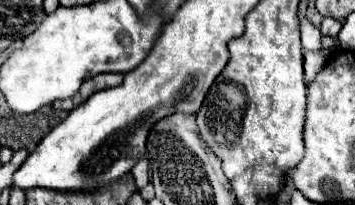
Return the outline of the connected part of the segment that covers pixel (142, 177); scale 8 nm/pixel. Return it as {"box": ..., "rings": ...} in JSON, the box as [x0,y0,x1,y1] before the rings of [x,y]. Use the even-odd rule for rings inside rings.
{"box":[133,158,149,188],"rings":[[[141,158],[135,168],[133,168],[133,178],[135,178],[135,184],[137,188],[143,188],[147,182],[149,182],[149,164],[147,164],[147,158]]]}

